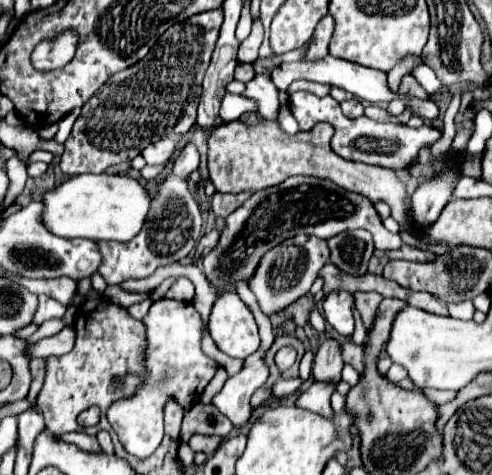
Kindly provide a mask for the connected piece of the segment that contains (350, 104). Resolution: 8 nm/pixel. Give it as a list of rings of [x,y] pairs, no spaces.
[[[350,99],[342,102],[341,108],[344,115],[351,119],[364,115],[364,105],[358,99]]]

